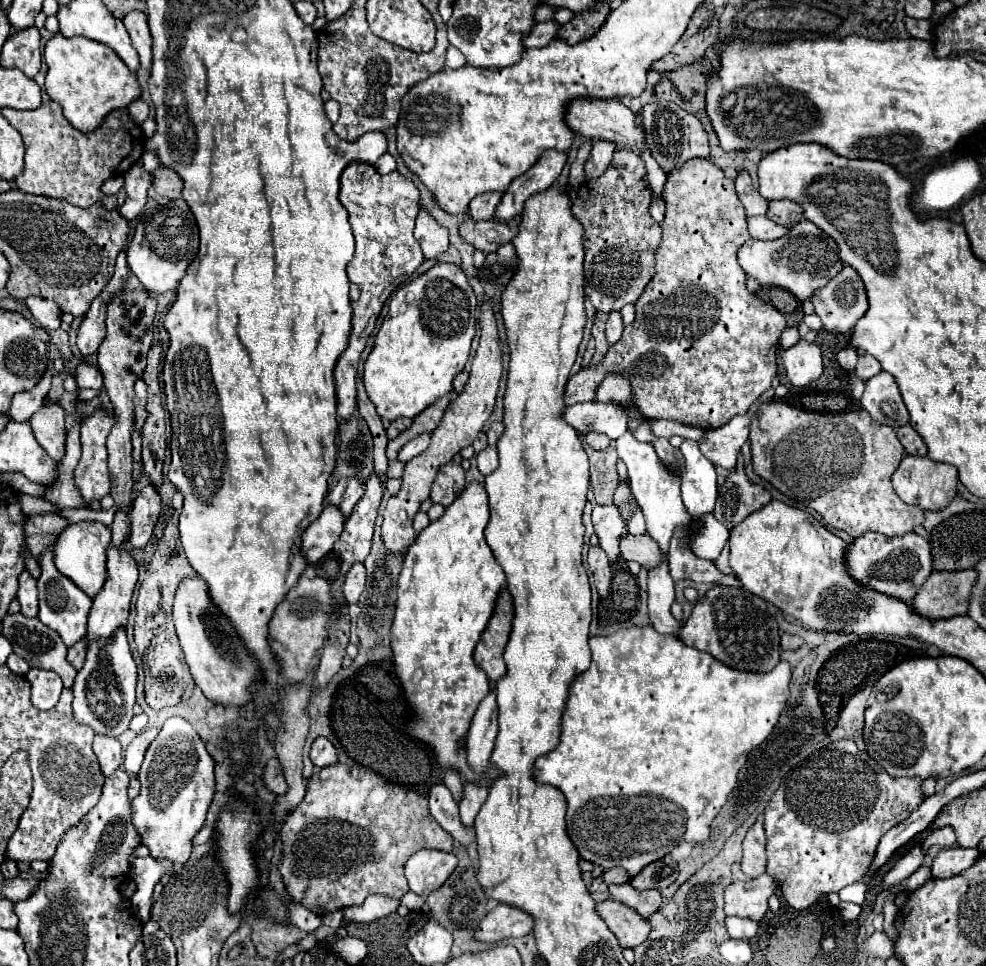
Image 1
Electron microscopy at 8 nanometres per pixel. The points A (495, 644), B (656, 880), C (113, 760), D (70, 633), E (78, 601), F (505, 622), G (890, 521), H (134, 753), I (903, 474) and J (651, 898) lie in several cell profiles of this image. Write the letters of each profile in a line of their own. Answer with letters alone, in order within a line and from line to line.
A F
B
C
D E
G
H
I
J

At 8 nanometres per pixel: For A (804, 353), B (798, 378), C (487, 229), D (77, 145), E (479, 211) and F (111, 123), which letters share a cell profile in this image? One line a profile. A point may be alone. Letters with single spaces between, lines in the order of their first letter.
A B
C
D F
E

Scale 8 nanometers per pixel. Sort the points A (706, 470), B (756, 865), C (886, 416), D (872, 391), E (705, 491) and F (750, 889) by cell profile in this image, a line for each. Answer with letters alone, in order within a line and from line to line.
A E
B
C D
F

